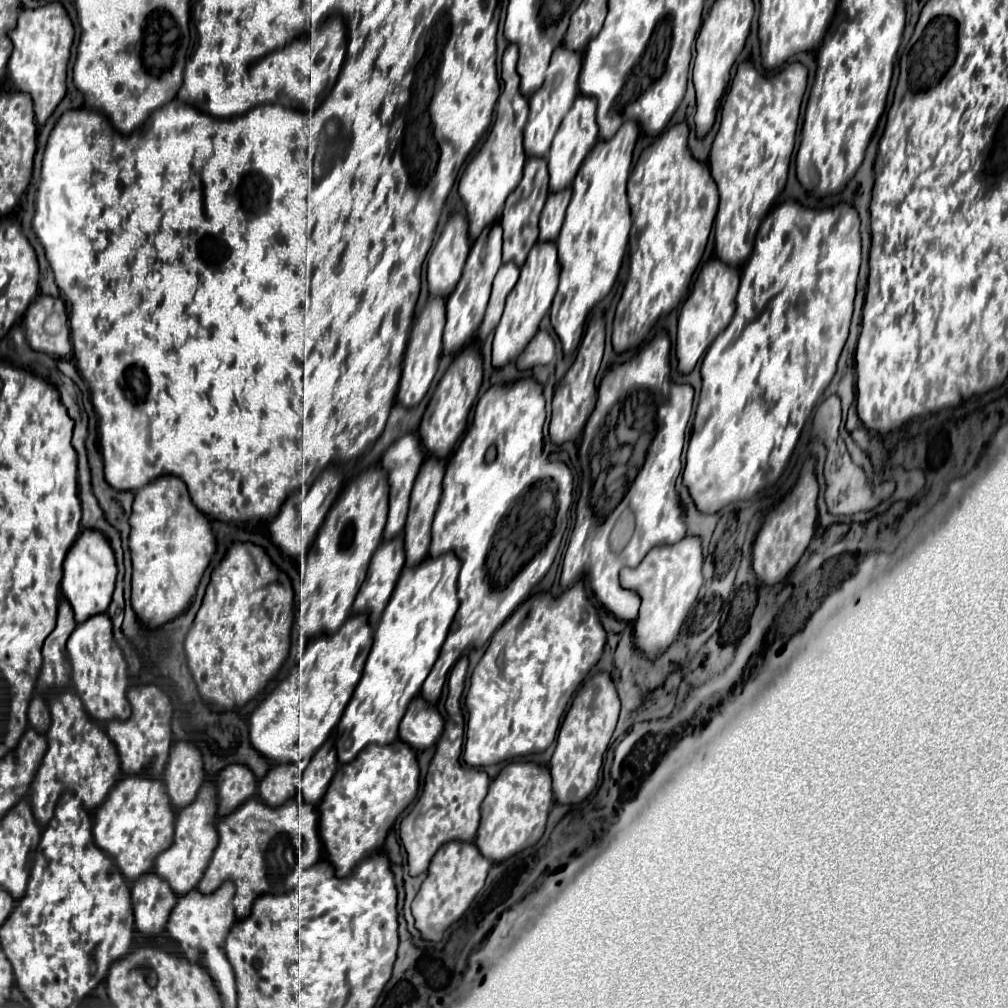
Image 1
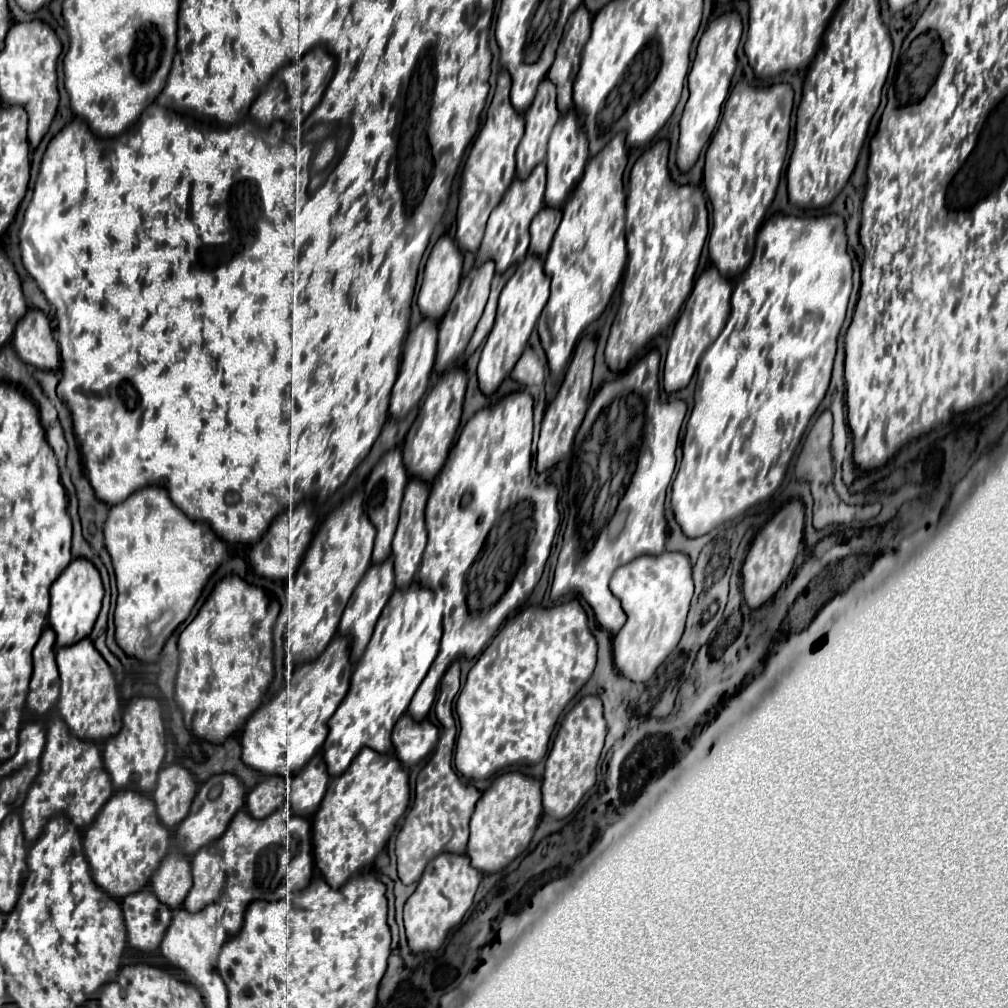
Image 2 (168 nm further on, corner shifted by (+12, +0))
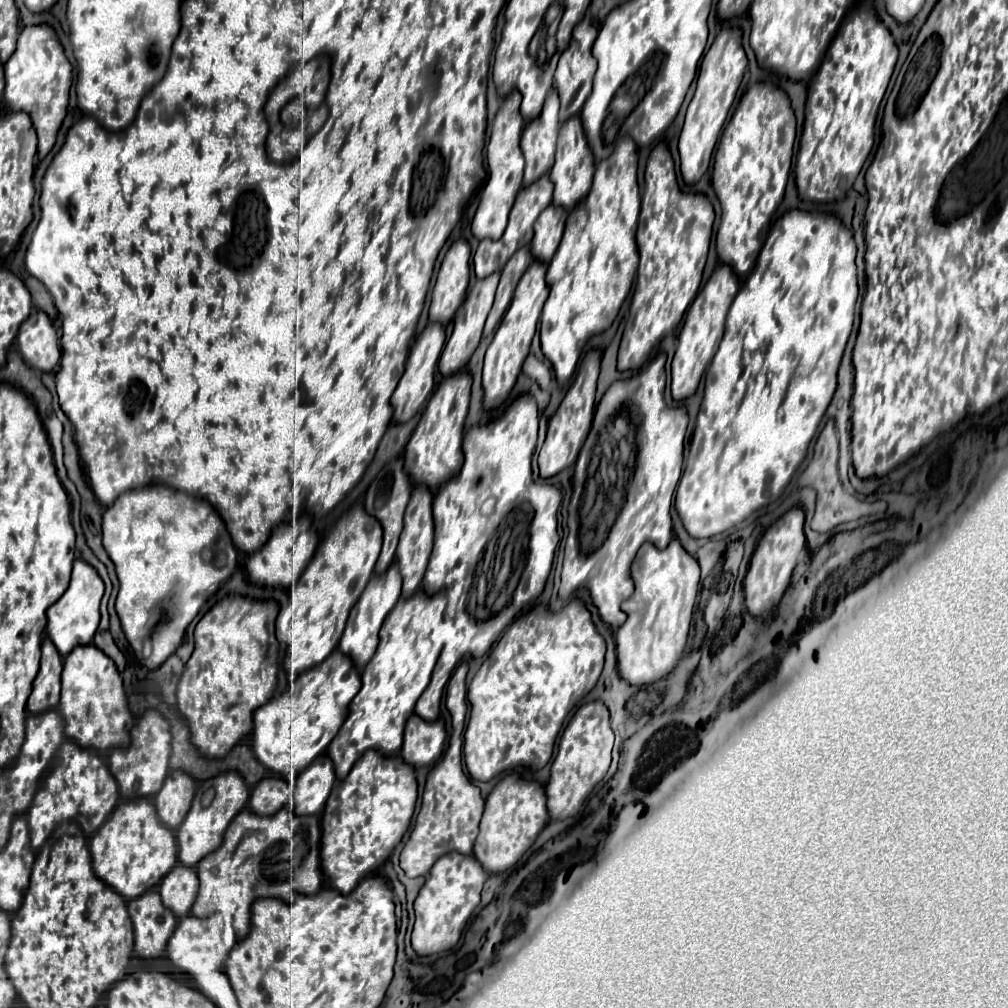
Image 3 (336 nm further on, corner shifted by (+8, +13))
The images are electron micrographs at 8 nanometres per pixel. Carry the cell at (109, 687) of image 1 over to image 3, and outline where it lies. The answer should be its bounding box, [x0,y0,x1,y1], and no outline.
[58,643,134,751]

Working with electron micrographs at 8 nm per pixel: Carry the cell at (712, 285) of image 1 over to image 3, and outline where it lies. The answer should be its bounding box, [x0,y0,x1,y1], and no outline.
[672,265,740,401]

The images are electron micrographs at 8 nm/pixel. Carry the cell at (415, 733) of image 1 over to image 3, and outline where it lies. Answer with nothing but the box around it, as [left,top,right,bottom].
[402,715,446,767]

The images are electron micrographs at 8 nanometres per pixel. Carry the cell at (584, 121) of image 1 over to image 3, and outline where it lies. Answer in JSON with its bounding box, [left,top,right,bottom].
[550,115,594,209]

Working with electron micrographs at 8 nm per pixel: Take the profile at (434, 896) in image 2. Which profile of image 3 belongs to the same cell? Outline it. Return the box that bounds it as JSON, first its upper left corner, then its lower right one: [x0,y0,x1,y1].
[412,851,488,955]

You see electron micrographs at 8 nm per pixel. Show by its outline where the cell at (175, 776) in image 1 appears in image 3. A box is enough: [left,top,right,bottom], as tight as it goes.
[154,775,196,829]

